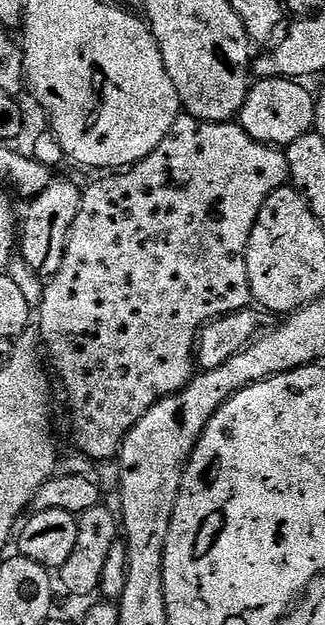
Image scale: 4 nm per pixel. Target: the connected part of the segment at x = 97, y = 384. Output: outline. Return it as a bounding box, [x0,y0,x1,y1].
[36,113,290,460]

